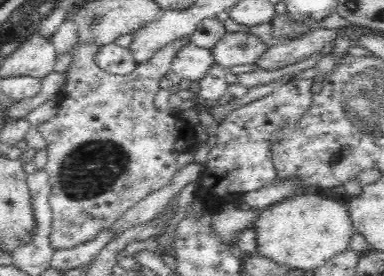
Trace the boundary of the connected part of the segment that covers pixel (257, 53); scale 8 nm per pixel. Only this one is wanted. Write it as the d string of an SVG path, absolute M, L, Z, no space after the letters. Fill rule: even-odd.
M250 32L228 33L212 49L215 61L224 68L256 63L268 45Z

